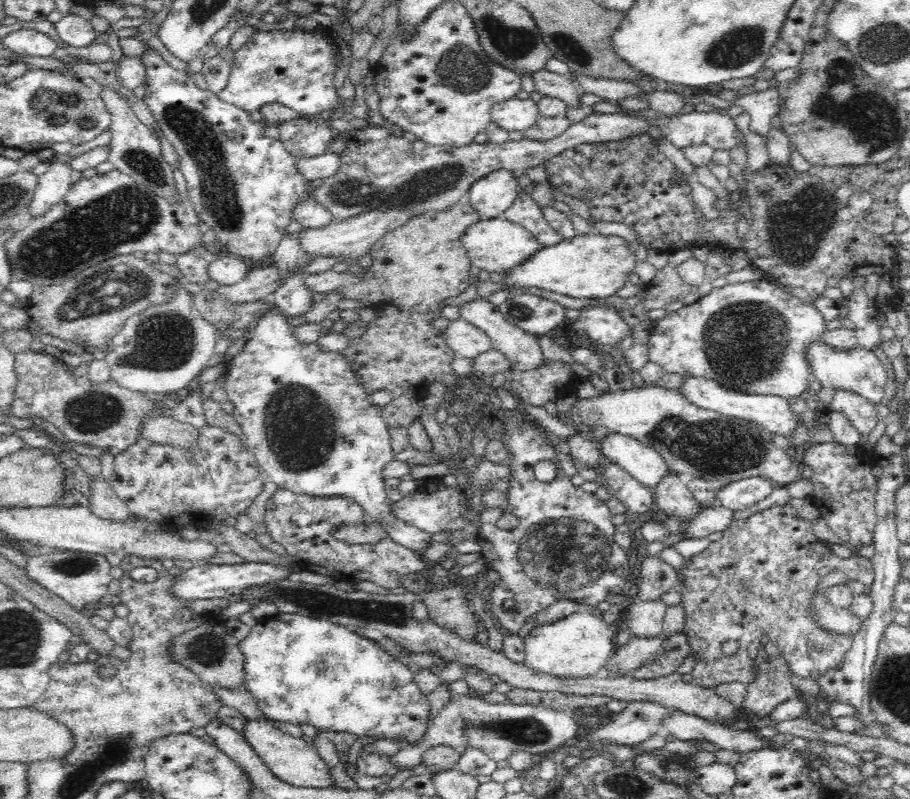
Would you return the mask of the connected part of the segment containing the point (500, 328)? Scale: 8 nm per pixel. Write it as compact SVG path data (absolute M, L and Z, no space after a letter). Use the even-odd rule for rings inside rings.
M478 297L473 301L460 304L458 307L460 307L460 318L484 331L490 337L492 349L504 353L510 362L510 371L530 372L536 370L544 362L544 356L538 343L539 337L508 322L507 318L504 318L504 315L499 311L499 307L494 306L489 300Z

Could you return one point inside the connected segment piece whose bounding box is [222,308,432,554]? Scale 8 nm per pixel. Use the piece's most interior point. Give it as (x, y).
(311, 425)

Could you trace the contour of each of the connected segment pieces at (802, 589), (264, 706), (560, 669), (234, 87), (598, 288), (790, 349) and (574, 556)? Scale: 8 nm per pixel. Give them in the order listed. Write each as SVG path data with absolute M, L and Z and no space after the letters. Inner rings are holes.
M786 504L785 506L770 506L770 508L762 510L762 512L752 514L752 516L746 518L746 520L733 521L726 529L723 530L720 540L714 542L710 541L709 546L704 551L692 556L690 559L684 560L683 567L679 571L679 582L674 586L674 588L681 594L681 605L684 607L684 612L686 613L686 622L684 623L683 633L686 635L691 648L690 656L698 659L696 666L693 667L691 672L694 680L693 682L696 682L704 688L715 688L718 684L726 682L752 684L757 677L754 667L756 665L756 652L758 652L760 638L762 636L769 636L770 640L774 641L774 643L778 645L779 650L785 652L788 668L790 668L795 675L801 677L803 680L805 678L818 678L818 676L822 676L824 672L828 672L831 668L840 665L840 662L842 662L845 658L848 649L851 647L853 635L844 636L843 634L831 634L831 632L826 632L815 621L815 618L811 615L811 612L809 612L809 608L811 607L811 600L817 594L816 590L818 589L816 586L818 586L818 582L820 582L822 578L828 576L830 572L834 572L834 570L841 570L844 574L846 574L849 580L862 582L862 584L868 587L874 582L875 570L873 569L873 562L871 559L866 558L861 554L855 554L853 557L842 559L832 553L830 549L828 549L826 545L822 544L820 539L814 535L812 527L813 525L808 520L804 520L804 518L800 517L798 511L796 511L790 504ZM728 640L734 640L734 642L738 642L739 644L738 651L736 654L732 654L732 656L725 656L722 653L721 646L724 642L728 642Z
M279 613L271 619L261 619L253 626L249 634L239 641L240 649L244 656L244 688L252 694L258 708L261 708L266 720L275 720L275 722L287 722L288 724L310 724L315 728L333 732L348 732L349 734L362 738L362 736L375 736L377 740L403 740L403 747L414 742L418 742L424 732L428 730L430 724L430 702L427 695L422 693L418 683L414 681L414 671L407 667L401 661L395 660L388 652L385 652L374 643L373 640L365 636L359 636L354 633L354 629L333 623L329 620L320 620L316 617L304 616L302 614L284 614Z
M579 610L568 616L559 618L543 625L535 626L524 638L526 657L523 663L532 670L559 676L560 678L588 678L600 675L612 658L612 630L610 625L600 615Z
M324 26L311 32L304 30L268 30L256 31L235 54L235 61L231 63L231 72L224 90L217 95L224 102L233 104L246 112L259 110L266 103L280 103L292 108L299 116L311 115L317 117L323 110L339 104L336 87L334 87L334 74L336 74L336 55L334 45L320 30Z
M593 233L563 238L558 244L542 246L528 260L514 266L500 282L511 286L535 286L572 298L608 298L616 295L616 291L628 282L628 274L636 268L636 254L628 242L620 236Z
M767 277L727 284L713 288L703 297L691 298L683 306L668 311L665 317L651 323L646 344L648 361L659 364L665 373L712 380L727 390L742 394L800 398L806 395L807 383L812 380L805 348L808 343L821 342L820 335L827 330L825 321L815 306L776 287Z
M516 412L514 414L505 413L506 417L504 420L497 420L496 422L503 422L506 425L505 438L502 442L506 445L508 450L512 452L512 458L510 465L511 466L511 487L506 492L506 497L508 497L508 506L504 508L490 508L485 507L481 510L480 514L480 528L477 532L477 542L480 544L481 554L487 560L486 569L494 569L500 573L500 578L495 589L490 593L490 602L491 610L494 616L498 619L498 622L509 632L517 634L520 630L520 627L524 622L529 618L532 618L532 614L538 614L543 608L550 606L554 601L560 599L574 599L580 604L584 604L588 607L596 607L600 602L604 602L610 594L620 595L625 592L626 584L630 580L630 564L633 560L633 551L621 550L615 548L614 536L615 529L617 526L614 526L611 522L611 517L613 516L610 513L610 510L606 503L600 501L594 493L585 492L582 487L580 487L580 482L578 480L572 480L568 477L562 465L556 457L556 449L548 438L541 432L541 428L537 428L534 424L534 420L530 418L523 412ZM540 460L552 460L556 466L556 477L551 482L542 482L538 481L534 477L534 465Z

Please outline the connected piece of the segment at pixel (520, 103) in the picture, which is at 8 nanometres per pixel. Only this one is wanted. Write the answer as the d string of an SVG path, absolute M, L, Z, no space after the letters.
M512 97L491 106L491 120L508 132L512 132L512 130L525 131L539 117L537 102L530 98L518 99Z

